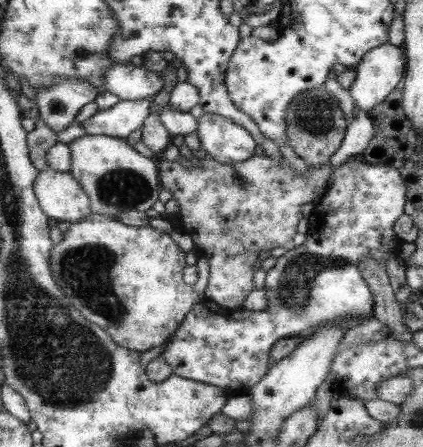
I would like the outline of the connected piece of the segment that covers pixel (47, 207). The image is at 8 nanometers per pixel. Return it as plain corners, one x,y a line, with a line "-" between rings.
41,170
35,189
43,211
57,222
72,225
92,214
91,197
70,172

